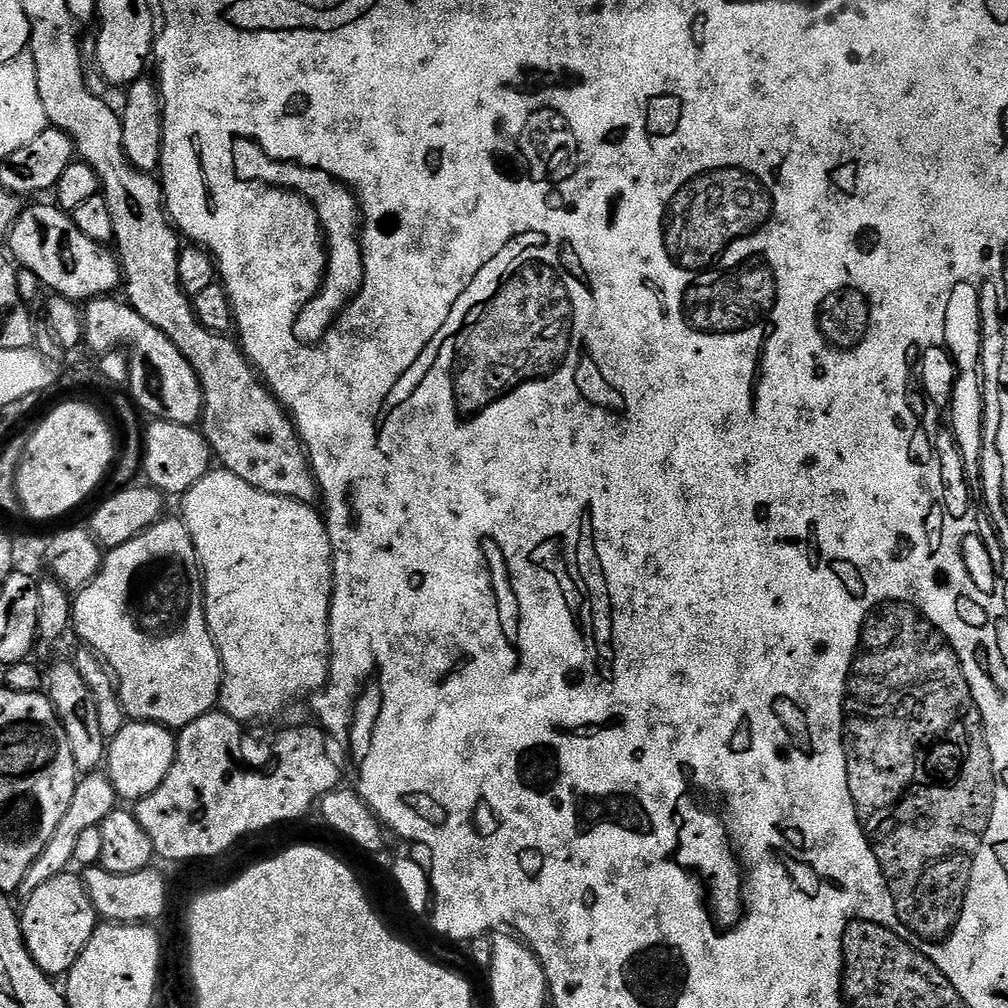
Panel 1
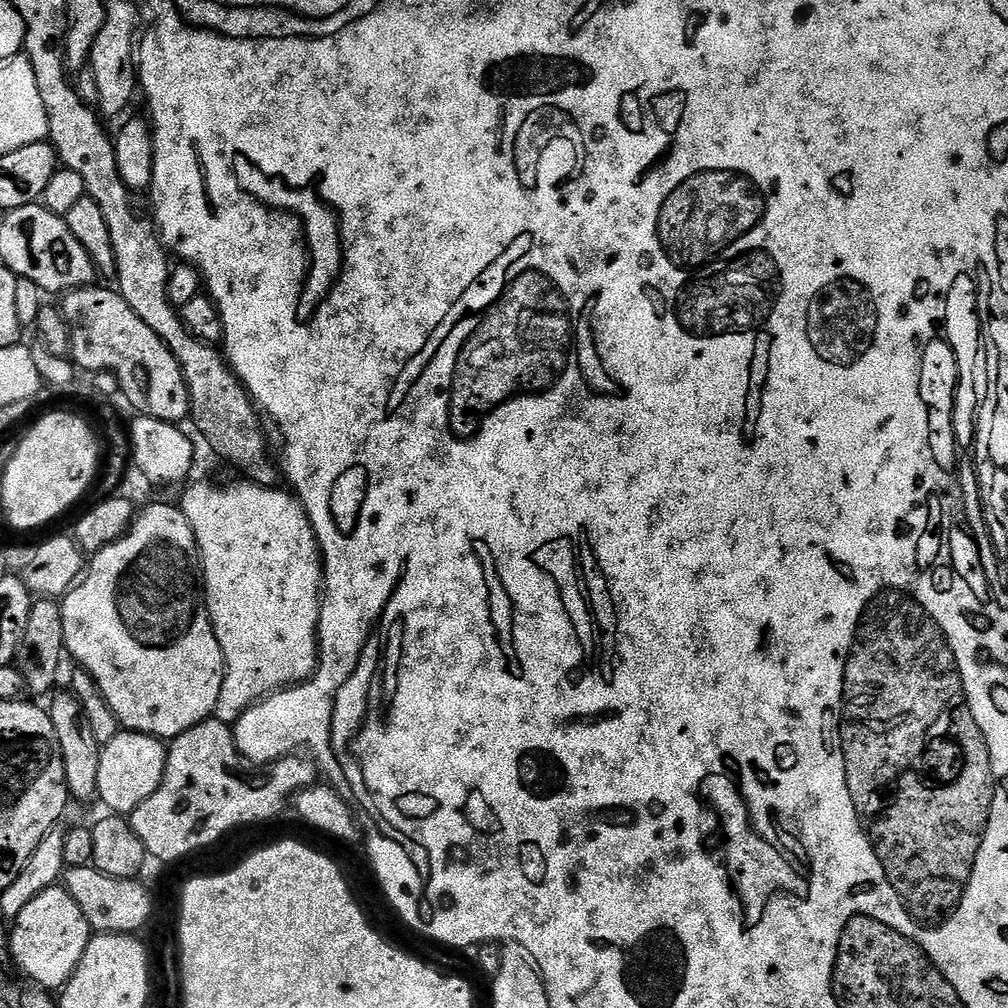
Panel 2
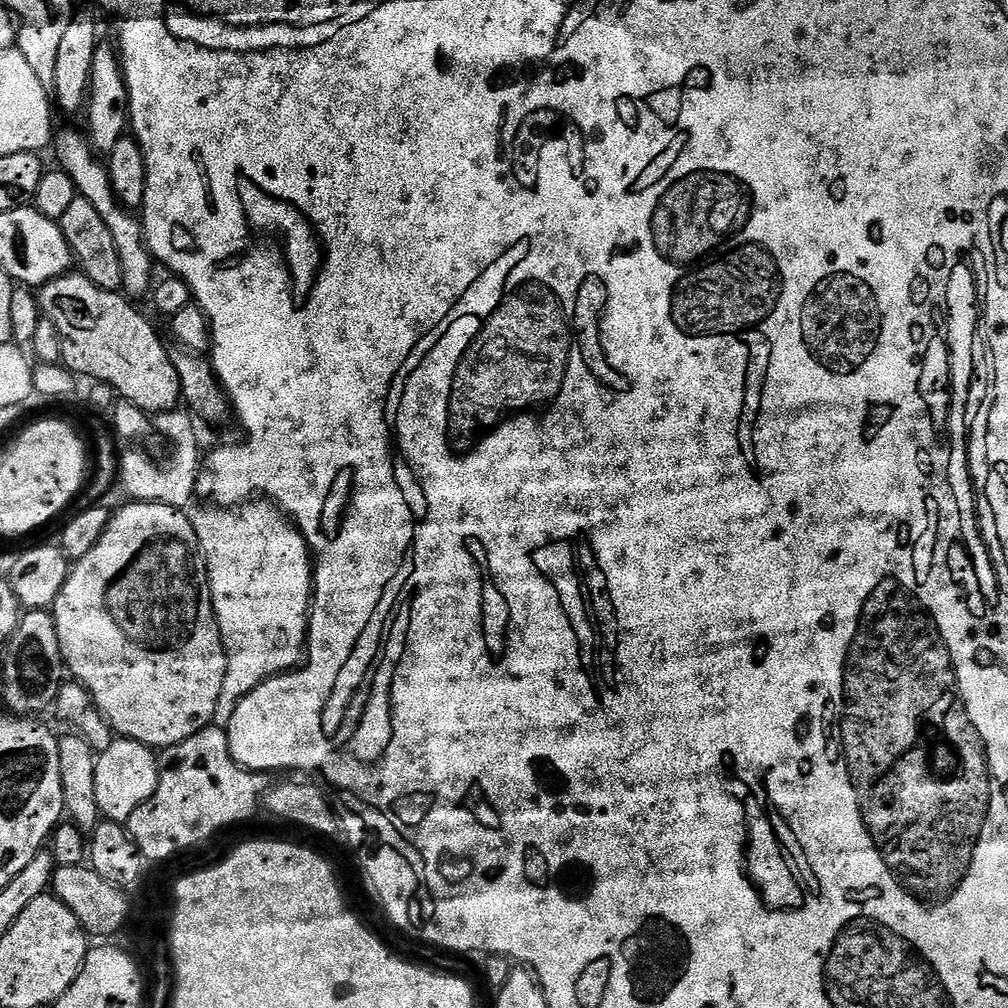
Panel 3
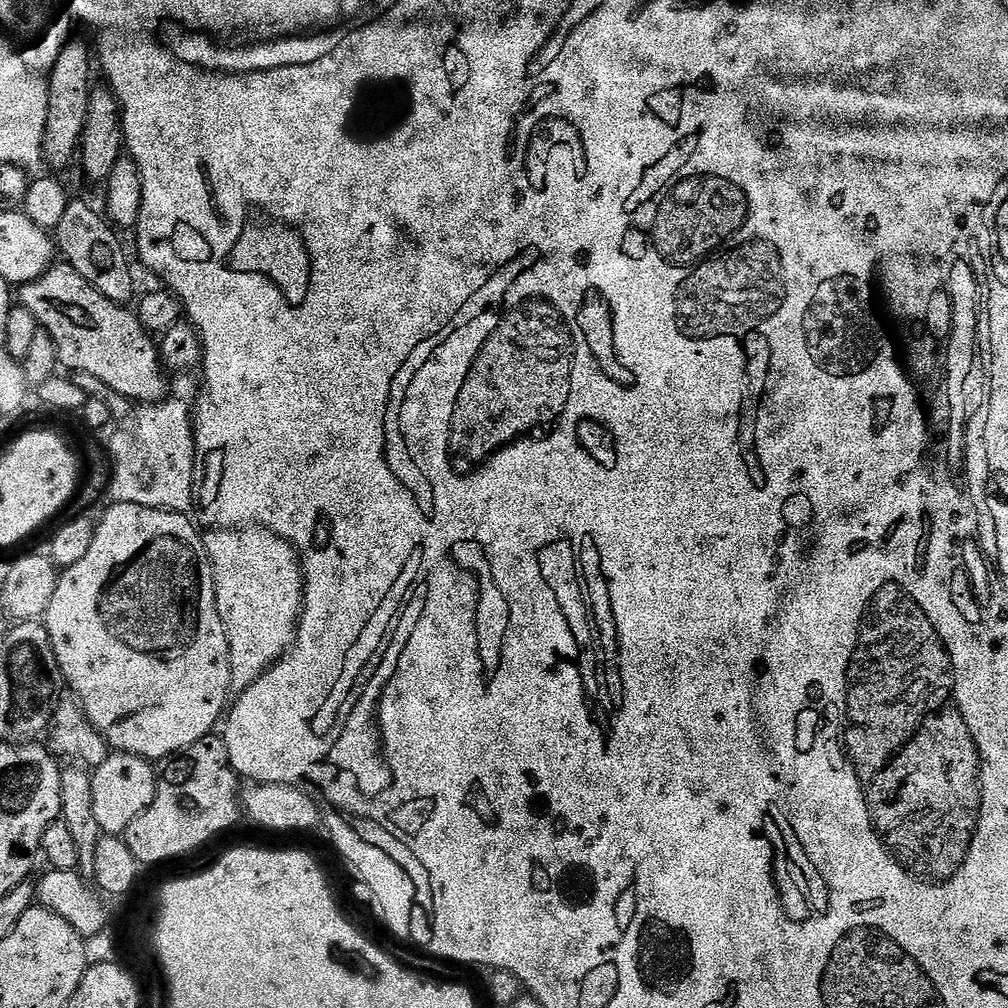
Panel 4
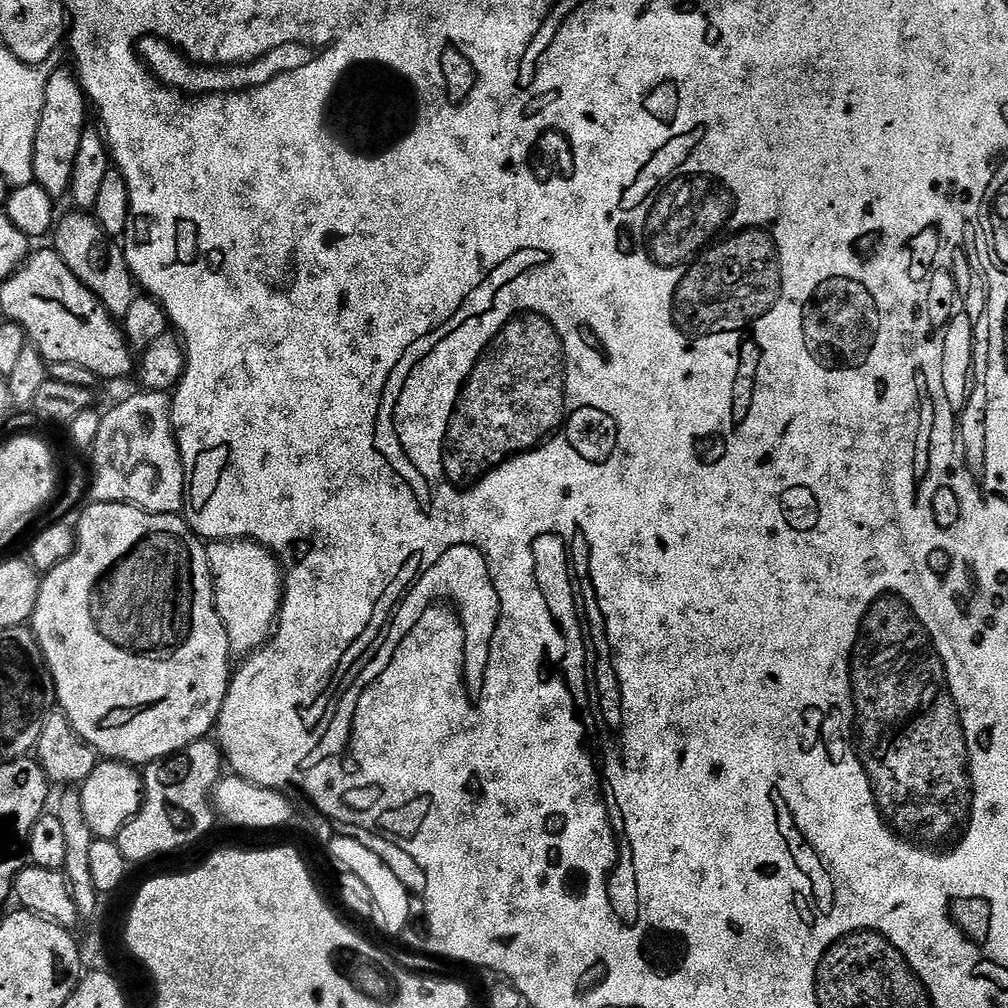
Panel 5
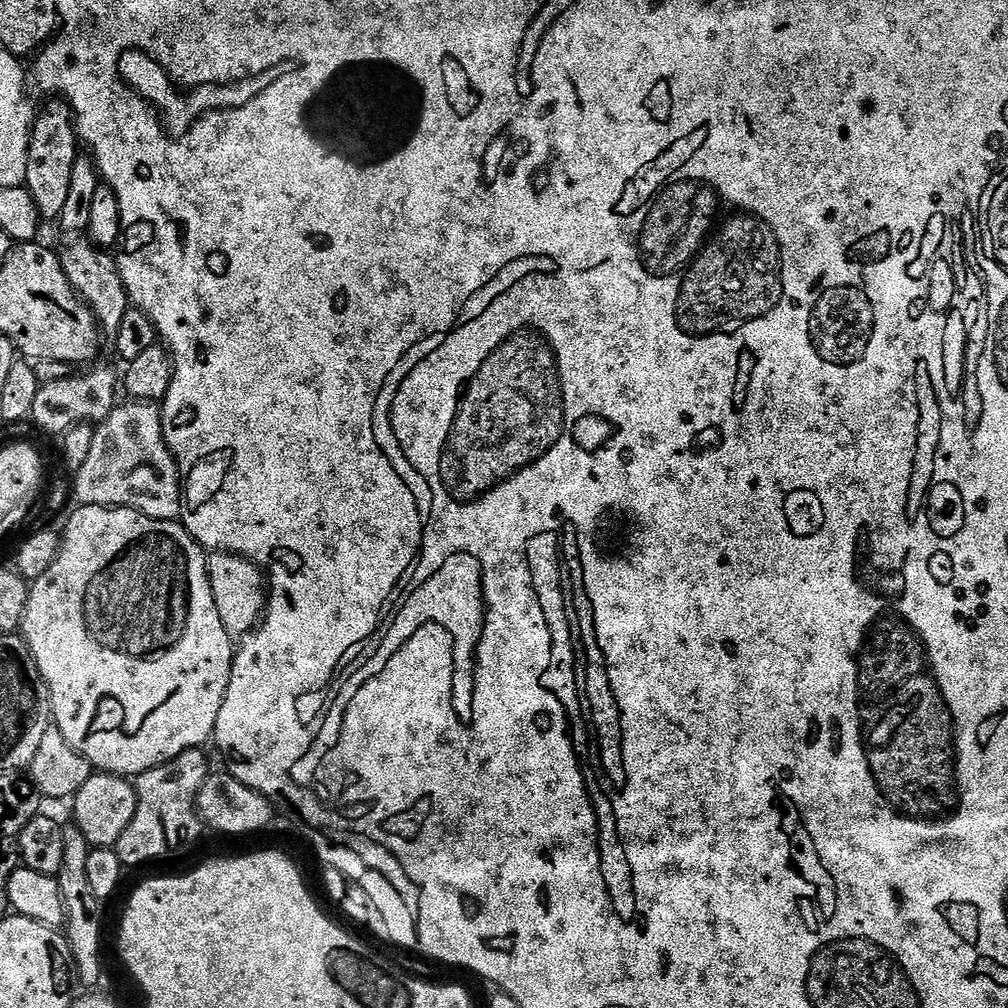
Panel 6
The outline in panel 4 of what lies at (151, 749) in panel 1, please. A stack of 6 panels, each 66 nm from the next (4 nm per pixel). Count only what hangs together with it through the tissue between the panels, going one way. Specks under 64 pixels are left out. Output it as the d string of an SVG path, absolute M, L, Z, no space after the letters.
M113 751L92 772L94 786L94 818L98 818L101 833L123 837L124 831L154 802L157 769L153 761L129 752Z

